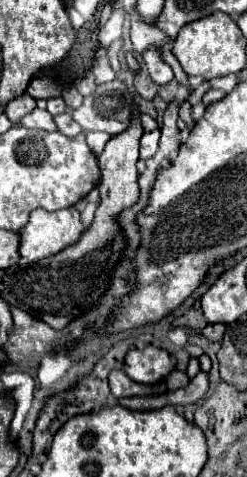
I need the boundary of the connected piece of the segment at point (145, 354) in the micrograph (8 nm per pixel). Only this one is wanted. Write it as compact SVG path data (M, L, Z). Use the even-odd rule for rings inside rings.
M146 346L142 350L132 348L126 354L124 366L126 366L126 374L142 384L156 384L164 380L168 372L174 368L170 354L154 346Z

